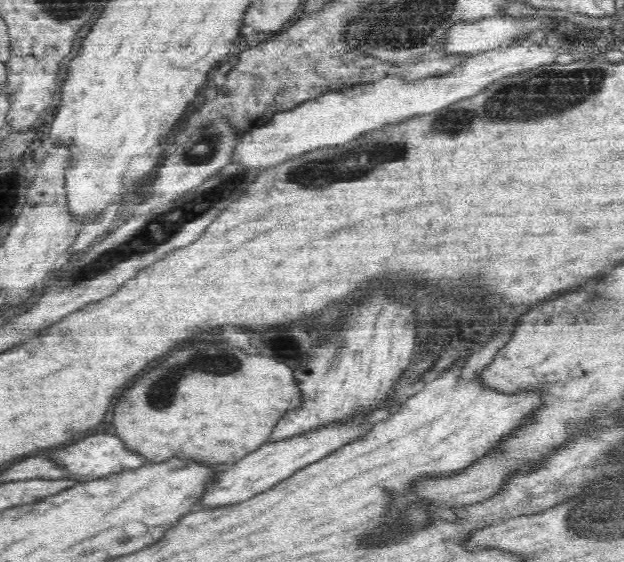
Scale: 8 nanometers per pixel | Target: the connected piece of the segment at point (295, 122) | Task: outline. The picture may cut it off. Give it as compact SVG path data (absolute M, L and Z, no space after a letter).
M573 25L571 31L577 42L551 46L543 42L525 39L520 45L511 48L490 50L475 56L461 57L445 74L430 76L417 82L403 82L396 78L385 77L369 83L361 83L342 91L333 91L297 105L292 110L281 112L261 127L248 130L243 140L237 144L233 162L243 162L246 166L267 168L279 164L290 156L320 146L340 145L353 140L357 135L381 128L385 124L395 124L399 119L413 114L431 114L481 92L499 79L515 76L519 72L557 62L561 54L577 50L577 46L596 51L595 44L601 38L601 28L589 25Z

